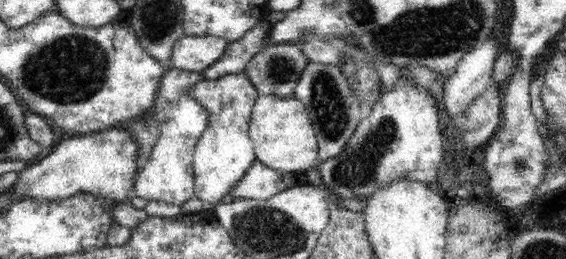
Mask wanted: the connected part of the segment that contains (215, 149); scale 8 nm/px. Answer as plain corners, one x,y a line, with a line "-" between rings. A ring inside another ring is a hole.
238,73
218,80
204,79
188,90
188,96
208,110
208,127
198,139
193,153
193,192
208,207
228,200
228,193
240,183
256,160
249,136
249,119
259,95
248,75

